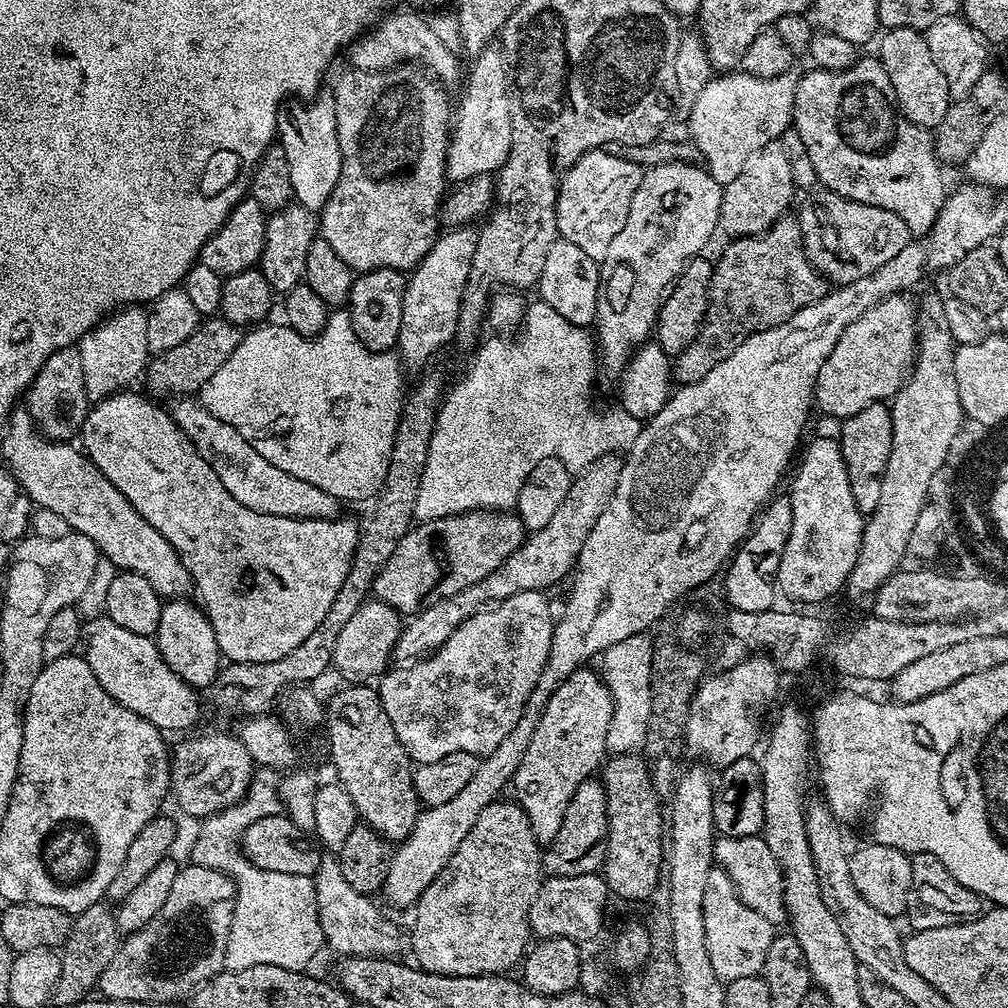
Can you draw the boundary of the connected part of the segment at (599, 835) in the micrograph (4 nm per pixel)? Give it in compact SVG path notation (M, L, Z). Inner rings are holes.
M599 779L582 782L570 798L563 814L558 834L541 853L544 873L547 877L576 877L578 874L597 873L604 864L607 852L608 815L604 785Z

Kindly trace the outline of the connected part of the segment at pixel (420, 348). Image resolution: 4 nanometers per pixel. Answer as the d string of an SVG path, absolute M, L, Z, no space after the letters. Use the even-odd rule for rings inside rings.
M472 226L445 231L437 235L420 265L411 269L404 286L398 341L398 355L405 365L424 364L435 352L453 343L462 294L466 290L466 278L470 278L470 262L474 262L479 237L479 231Z

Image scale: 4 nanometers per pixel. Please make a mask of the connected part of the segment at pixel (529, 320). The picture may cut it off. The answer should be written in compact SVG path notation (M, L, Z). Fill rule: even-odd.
M536 298L533 299L534 302L530 304L530 307L525 311L524 313L524 322L523 325L518 333L518 335L515 338L492 338L492 341L489 342L489 344L481 343L479 345L480 353L477 354L476 357L472 360L472 365L469 366L468 369L464 372L464 377L461 378L460 381L457 382L456 385L451 385L450 391L447 393L447 395L444 396L441 406L440 406L440 414L436 418L436 429L432 431L432 441L430 442L430 450L428 451L428 457L426 458L426 462L424 463L424 473L422 474L422 482L420 483L420 489L418 490L418 498L416 499L416 514L415 519L417 521L423 522L426 520L438 520L440 518L446 518L447 516L457 516L458 514L462 514L463 512L479 512L481 510L512 510L516 507L516 499L518 498L518 494L522 490L522 486L526 482L526 478L530 474L530 470L534 470L534 466L538 466L538 462L542 462L542 458L550 458L553 456L554 458L558 458L558 462L562 462L564 465L567 466L568 471L575 474L577 472L581 472L583 468L586 466L590 466L590 462L594 462L599 458L599 456L606 456L609 455L613 451L612 448L616 444L616 440L614 437L612 437L612 432L610 429L607 428L604 424L599 424L598 421L595 420L594 417L592 417L592 404L588 399L592 396L592 379L596 376L596 364L598 368L598 352L597 349L594 347L594 340L591 335L583 336L583 331L576 330L564 330L568 332L564 332L561 334L561 336L552 336L552 327L555 326L555 324L559 325L561 323L560 315L558 314L558 310L550 310L545 305L544 301Z

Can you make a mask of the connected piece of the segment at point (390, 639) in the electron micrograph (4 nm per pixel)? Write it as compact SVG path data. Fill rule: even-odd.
M375 598L365 601L338 634L332 655L335 671L341 673L348 682L366 682L372 676L379 677L387 669L388 660L391 661L393 657L401 627L401 615L388 604Z

